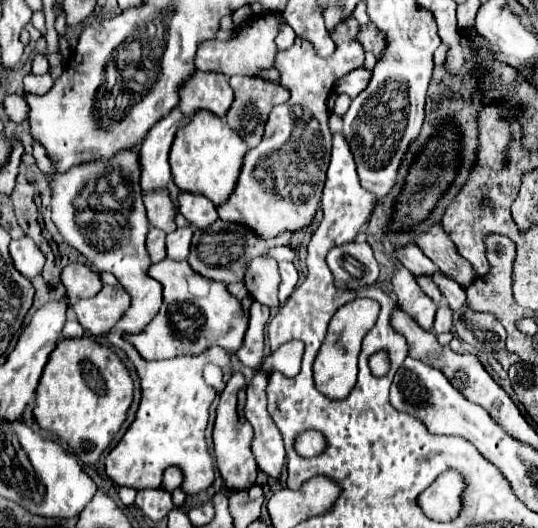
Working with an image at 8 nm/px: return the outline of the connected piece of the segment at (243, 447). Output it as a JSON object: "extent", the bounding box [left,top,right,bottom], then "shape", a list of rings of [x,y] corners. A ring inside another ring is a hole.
{"extent":[214,371,258,489],"shape":[[[234,371],[230,381],[226,383],[226,389],[220,395],[220,403],[216,409],[216,425],[214,425],[214,455],[218,469],[224,477],[224,485],[228,489],[248,489],[256,482],[258,466],[250,451],[252,445],[252,425],[244,417],[244,389],[246,379],[240,371]]]}

